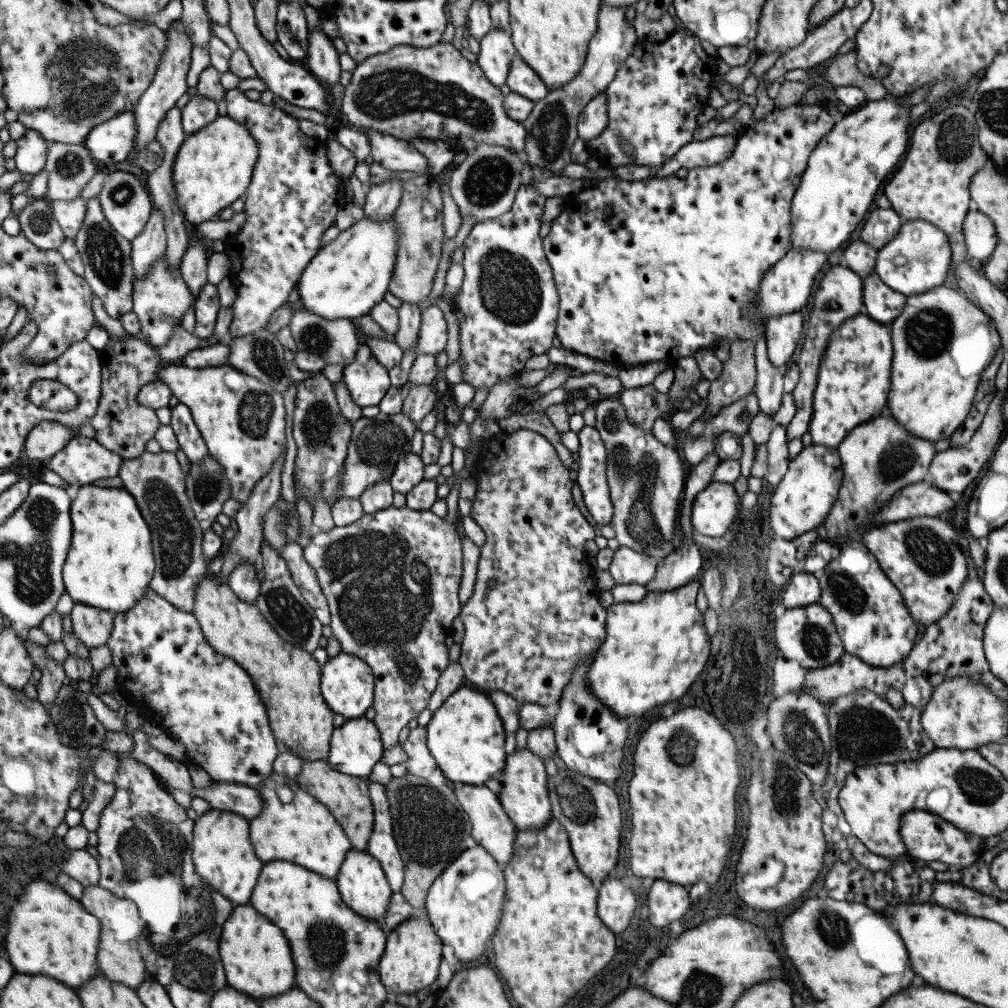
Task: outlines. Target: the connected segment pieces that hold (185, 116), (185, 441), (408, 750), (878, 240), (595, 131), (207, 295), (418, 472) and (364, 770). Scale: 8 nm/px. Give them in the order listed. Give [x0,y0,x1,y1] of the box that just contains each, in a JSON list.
[[180,94,217,136],[170,404,208,461],[400,725,436,779],[857,207,901,250],[576,94,607,142],[191,283,219,339],[389,452,423,494],[326,716,384,780]]

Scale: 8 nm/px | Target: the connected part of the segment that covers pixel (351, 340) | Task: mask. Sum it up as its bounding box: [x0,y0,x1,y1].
[288,309,362,366]

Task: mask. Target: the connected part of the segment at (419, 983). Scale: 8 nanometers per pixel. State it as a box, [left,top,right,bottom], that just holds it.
[378,916,441,995]

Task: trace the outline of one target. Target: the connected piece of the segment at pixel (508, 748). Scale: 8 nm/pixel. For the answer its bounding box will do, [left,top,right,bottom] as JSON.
[485,690,521,754]

